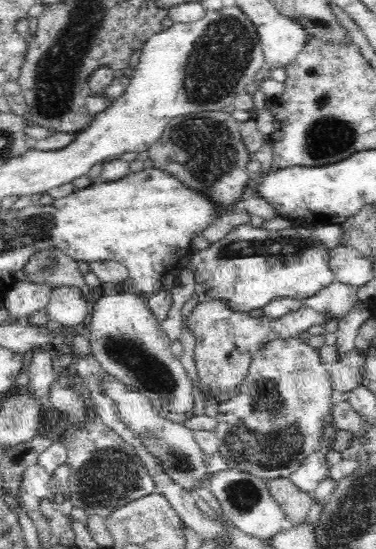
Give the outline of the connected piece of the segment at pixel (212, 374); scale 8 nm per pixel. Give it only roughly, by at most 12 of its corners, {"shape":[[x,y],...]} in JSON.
{"shape":[[206,300],[187,323],[199,383],[222,403],[269,341],[326,325],[300,306],[280,319]]}

